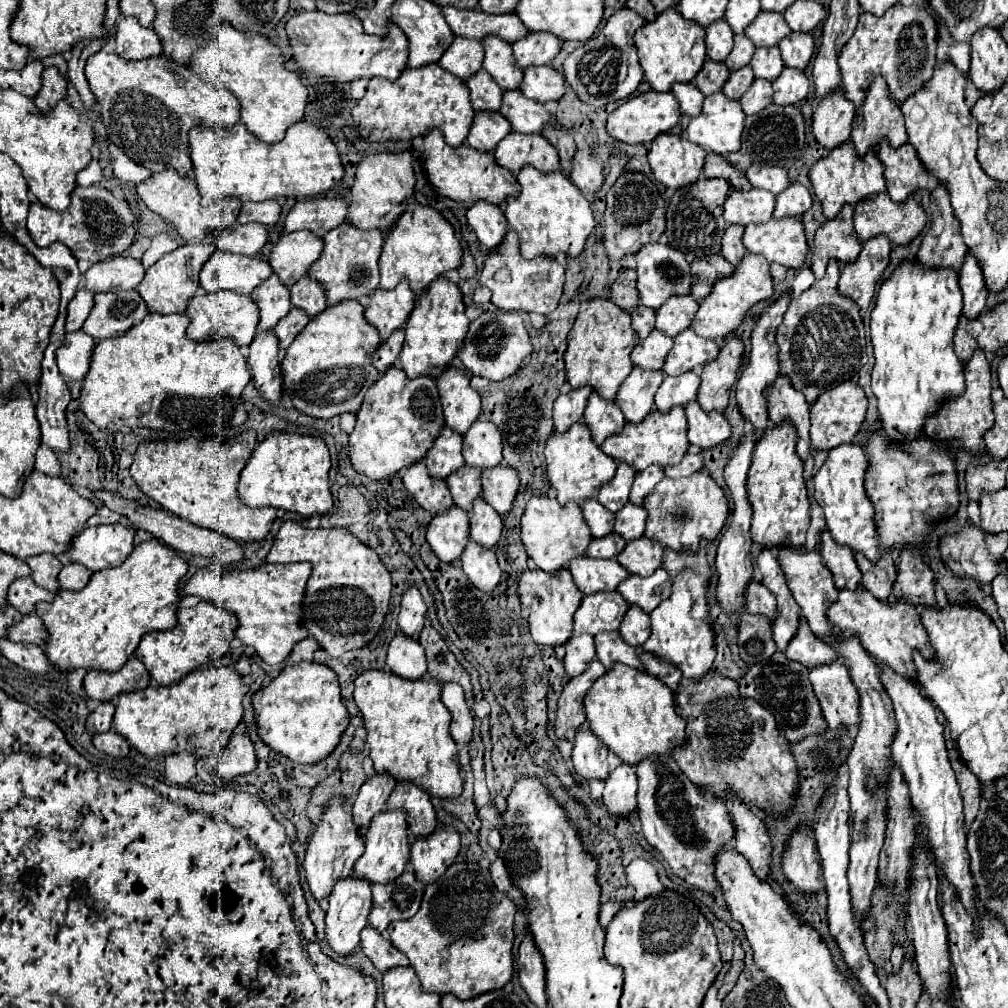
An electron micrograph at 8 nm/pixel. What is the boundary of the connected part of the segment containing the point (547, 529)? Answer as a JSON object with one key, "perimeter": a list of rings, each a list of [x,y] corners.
{"perimeter":[[[533,496],[527,502],[527,510],[521,518],[521,538],[527,556],[537,564],[537,568],[547,574],[557,574],[559,570],[567,568],[573,558],[587,556],[591,532],[583,520],[579,504],[569,504],[569,508],[561,508],[557,500],[551,500],[547,496]]]}

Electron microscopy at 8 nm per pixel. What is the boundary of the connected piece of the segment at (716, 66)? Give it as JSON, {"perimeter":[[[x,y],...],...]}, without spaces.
{"perimeter":[[[707,60],[701,68],[701,72],[697,74],[695,78],[695,86],[705,94],[715,94],[715,92],[721,92],[723,84],[727,82],[729,78],[729,70],[723,62],[713,62],[713,60]]]}

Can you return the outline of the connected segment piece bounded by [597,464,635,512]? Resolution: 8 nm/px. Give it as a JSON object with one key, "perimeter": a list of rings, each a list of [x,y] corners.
{"perimeter":[[[619,464],[613,482],[605,484],[605,488],[601,488],[597,500],[611,512],[619,512],[627,502],[629,502],[629,490],[633,484],[635,472],[633,468],[629,468],[627,464]]]}

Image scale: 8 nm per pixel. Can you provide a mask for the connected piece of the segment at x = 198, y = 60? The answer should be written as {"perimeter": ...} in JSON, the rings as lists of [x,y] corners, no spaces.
{"perimeter":[[[231,24],[217,28],[215,40],[193,54],[189,70],[217,90],[229,90],[241,102],[241,122],[247,130],[267,144],[275,144],[285,138],[291,124],[301,122],[307,106],[307,88],[301,78],[285,68],[281,50],[265,36],[249,36],[235,30]]]}

